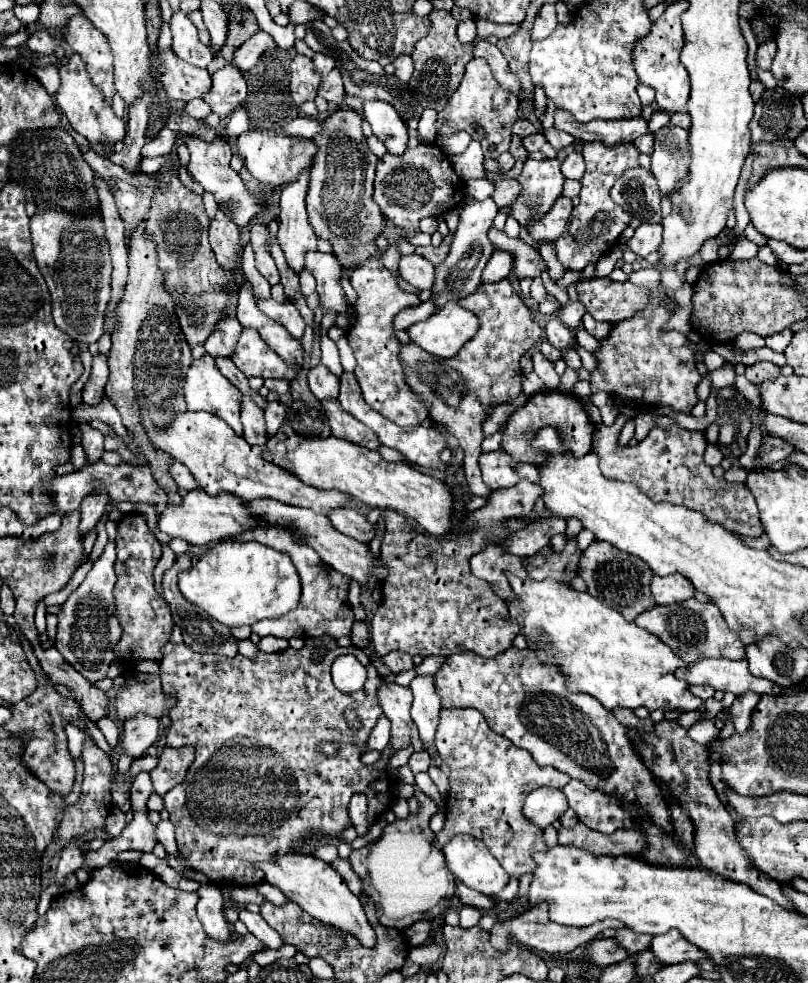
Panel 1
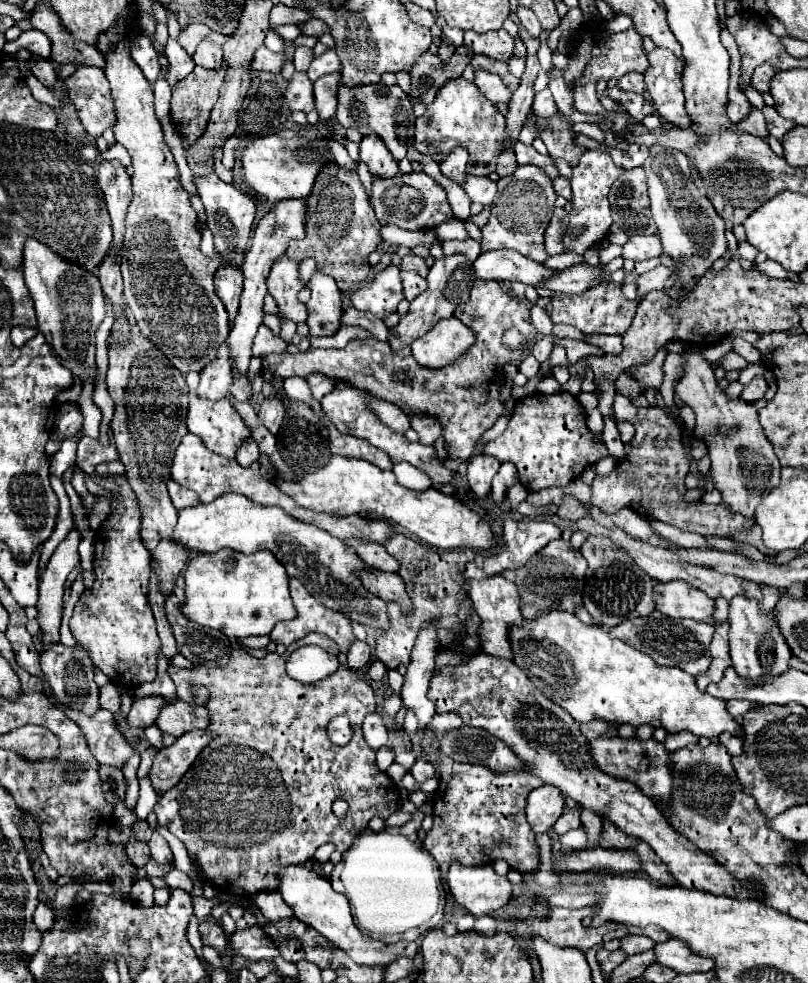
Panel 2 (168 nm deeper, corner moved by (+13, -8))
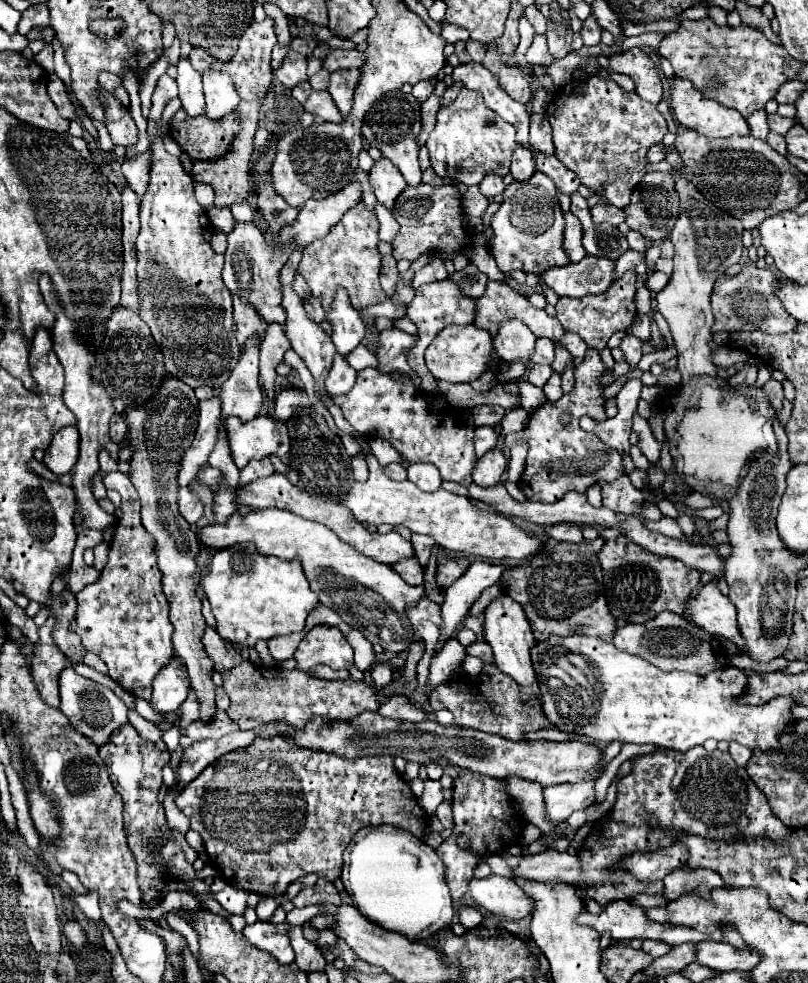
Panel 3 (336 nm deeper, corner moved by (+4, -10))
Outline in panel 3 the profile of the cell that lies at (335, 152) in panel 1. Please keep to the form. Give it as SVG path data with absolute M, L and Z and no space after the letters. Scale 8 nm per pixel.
M357 202L355 208L347 210L343 218L329 230L329 234L303 250L303 258L299 262L297 272L307 280L311 294L321 298L325 310L333 300L335 288L343 286L349 292L351 304L357 310L367 306L379 304L387 300L381 284L379 284L379 270L381 270L381 252L377 250L379 242L379 222L377 216L365 206L365 202Z

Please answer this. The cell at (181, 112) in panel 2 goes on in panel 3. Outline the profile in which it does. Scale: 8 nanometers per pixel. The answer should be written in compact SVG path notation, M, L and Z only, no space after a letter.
M205 114L199 118L173 118L169 134L191 160L213 160L225 154L239 130L239 114L229 114L223 122L211 122Z

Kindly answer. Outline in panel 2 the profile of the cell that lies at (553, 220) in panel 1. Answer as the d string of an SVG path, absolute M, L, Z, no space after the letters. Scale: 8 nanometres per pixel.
M556 208L554 216L550 220L550 226L546 228L546 250L550 256L554 254L564 254L566 248L562 244L562 236L568 228L568 212L564 208Z

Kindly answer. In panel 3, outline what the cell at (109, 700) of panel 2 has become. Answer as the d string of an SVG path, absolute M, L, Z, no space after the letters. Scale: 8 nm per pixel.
M129 710L129 722L135 726L135 730L145 738L145 740L151 740L151 742L159 742L161 740L161 730L153 724L153 722L147 722L145 718L141 718L135 710Z

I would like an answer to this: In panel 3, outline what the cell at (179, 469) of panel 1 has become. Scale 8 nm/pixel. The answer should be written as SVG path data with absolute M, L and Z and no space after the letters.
M185 486L185 488L179 490L179 502L177 504L179 504L181 516L189 524L195 524L203 516L203 504L201 504L201 500L197 498L197 494L189 486Z

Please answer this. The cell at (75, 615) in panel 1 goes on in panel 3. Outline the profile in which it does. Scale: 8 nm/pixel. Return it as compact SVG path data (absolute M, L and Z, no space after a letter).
M67 666L63 674L59 674L59 698L61 698L59 706L61 712L79 732L89 736L97 746L105 744L117 728L127 724L127 706L123 704L123 700L117 698L107 686L101 686L91 678L79 676L71 666Z

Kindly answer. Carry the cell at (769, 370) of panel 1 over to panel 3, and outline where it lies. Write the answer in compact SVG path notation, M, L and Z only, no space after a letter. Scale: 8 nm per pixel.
M771 378L761 390L763 390L763 394L767 396L769 404L771 404L775 410L779 410L779 408L781 408L781 400L783 400L783 388L781 388L781 384Z

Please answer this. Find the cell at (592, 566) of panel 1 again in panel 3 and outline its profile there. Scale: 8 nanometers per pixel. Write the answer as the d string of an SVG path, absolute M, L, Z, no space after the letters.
M625 536L607 540L597 556L603 568L603 584L607 588L605 590L607 606L609 606L609 612L617 620L641 624L655 618L663 610L679 614L683 612L685 598L701 582L701 572L685 566L679 560L651 554L639 548L637 544L629 542Z

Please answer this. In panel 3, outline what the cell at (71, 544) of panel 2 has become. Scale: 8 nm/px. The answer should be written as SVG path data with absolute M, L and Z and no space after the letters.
M49 616L47 622L39 628L39 642L35 644L35 652L31 658L31 674L41 692L41 698L49 706L59 706L59 686L57 678L59 672L67 666L67 656L55 646L53 630L55 630L55 616Z

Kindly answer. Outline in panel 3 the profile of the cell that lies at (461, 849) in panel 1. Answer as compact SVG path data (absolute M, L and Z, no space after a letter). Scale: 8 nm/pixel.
M499 874L471 878L469 892L483 912L505 920L523 920L533 910L533 900L515 884L515 880Z

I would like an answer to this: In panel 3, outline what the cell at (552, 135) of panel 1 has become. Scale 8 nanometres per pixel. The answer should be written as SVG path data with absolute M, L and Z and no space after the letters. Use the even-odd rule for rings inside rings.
M591 76L583 82L567 82L557 90L547 106L547 116L552 128L555 156L573 170L579 180L591 188L607 188L607 200L625 208L629 204L631 188L645 176L645 154L653 144L659 144L667 134L665 116L655 104L639 98L635 92L621 90L613 80L601 80ZM627 168L627 176L619 176L619 170Z

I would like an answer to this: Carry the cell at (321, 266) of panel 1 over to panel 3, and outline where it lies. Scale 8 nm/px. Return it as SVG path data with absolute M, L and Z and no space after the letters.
M339 286L331 308L327 310L327 322L333 328L331 338L339 354L349 354L365 336L365 324L359 312L351 306L347 290L343 290L343 286Z

